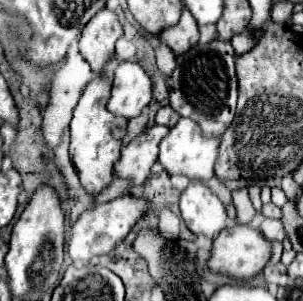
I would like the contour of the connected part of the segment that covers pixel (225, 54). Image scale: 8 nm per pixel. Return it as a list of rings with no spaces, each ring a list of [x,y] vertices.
[[[213,40],[209,44],[197,44],[191,48],[187,54],[177,58],[177,68],[173,70],[173,90],[171,90],[171,108],[187,118],[193,118],[199,126],[201,132],[209,138],[221,138],[223,132],[229,128],[229,122],[233,122],[235,116],[235,102],[237,102],[237,76],[235,76],[235,50],[231,42],[219,42]]]

